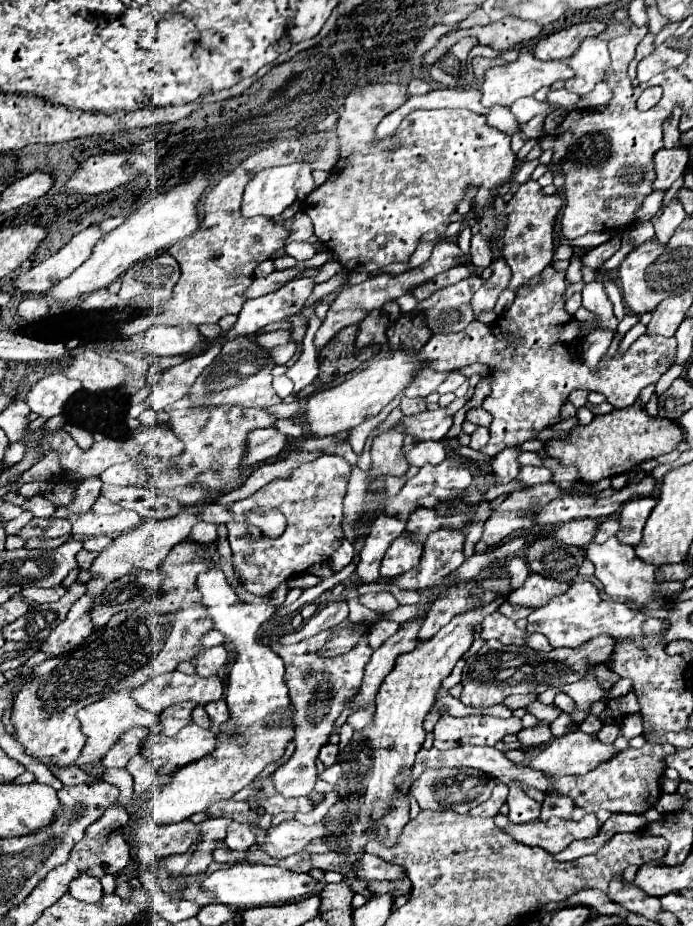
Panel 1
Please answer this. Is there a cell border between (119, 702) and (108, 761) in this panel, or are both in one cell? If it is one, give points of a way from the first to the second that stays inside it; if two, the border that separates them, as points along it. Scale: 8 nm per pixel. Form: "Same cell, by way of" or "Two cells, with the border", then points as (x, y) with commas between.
Two cells, with the border (100, 765), (104, 755), (124, 733), (136, 727), (148, 728), (150, 730)

